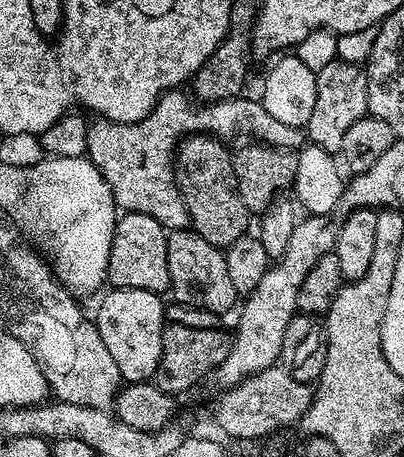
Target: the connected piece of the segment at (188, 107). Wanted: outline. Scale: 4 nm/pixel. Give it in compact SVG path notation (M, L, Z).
M177 89L161 96L159 100L161 127L153 127L154 120L152 118L147 118L141 123L113 123L110 119L98 118L97 124L94 127L92 124L87 135L87 157L97 166L107 183L111 185L111 191L118 208L122 212L147 213L147 217L155 217L155 221L159 221L169 231L179 231L190 226L189 207L181 195L175 170L175 156L183 137L212 135L214 139L230 141L229 139L241 139L244 135L250 135L248 137L250 140L263 143L267 147L282 149L298 149L297 147L307 143L307 135L302 128L287 125L284 121L271 117L271 113L267 113L265 106L256 98L238 97L198 106L188 94L185 96L183 92L184 90Z

